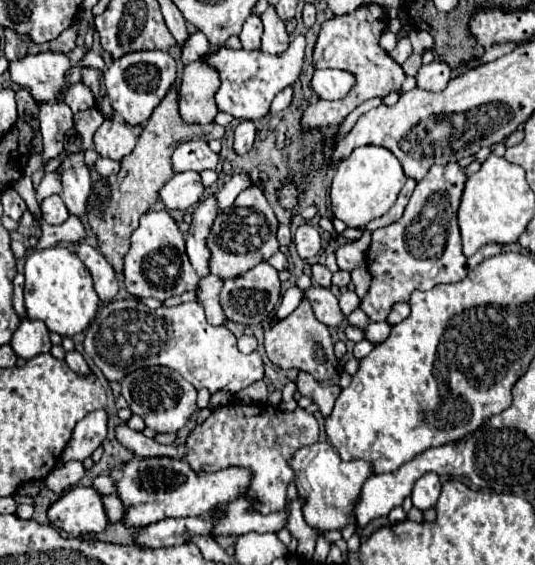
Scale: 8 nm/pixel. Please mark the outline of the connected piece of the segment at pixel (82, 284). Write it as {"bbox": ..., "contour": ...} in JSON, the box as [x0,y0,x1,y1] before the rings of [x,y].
{"bbox":[25,246,99,336],"contour":[[[63,246],[35,250],[25,260],[25,306],[31,320],[41,320],[51,332],[75,336],[91,324],[99,310],[99,296],[93,290],[87,266]]]}

